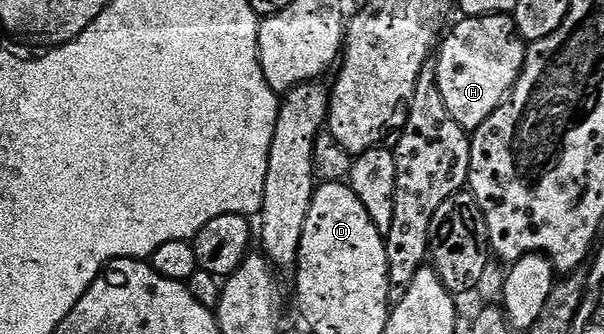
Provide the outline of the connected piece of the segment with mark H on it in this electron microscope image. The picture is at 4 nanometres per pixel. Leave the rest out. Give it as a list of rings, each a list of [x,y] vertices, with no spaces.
[[[479,41],[479,45],[467,45],[455,61],[455,73],[451,73],[451,53],[437,57],[438,83],[444,106],[452,120],[466,131],[474,131],[496,108],[512,94],[523,69],[525,45],[511,45],[511,41]]]

